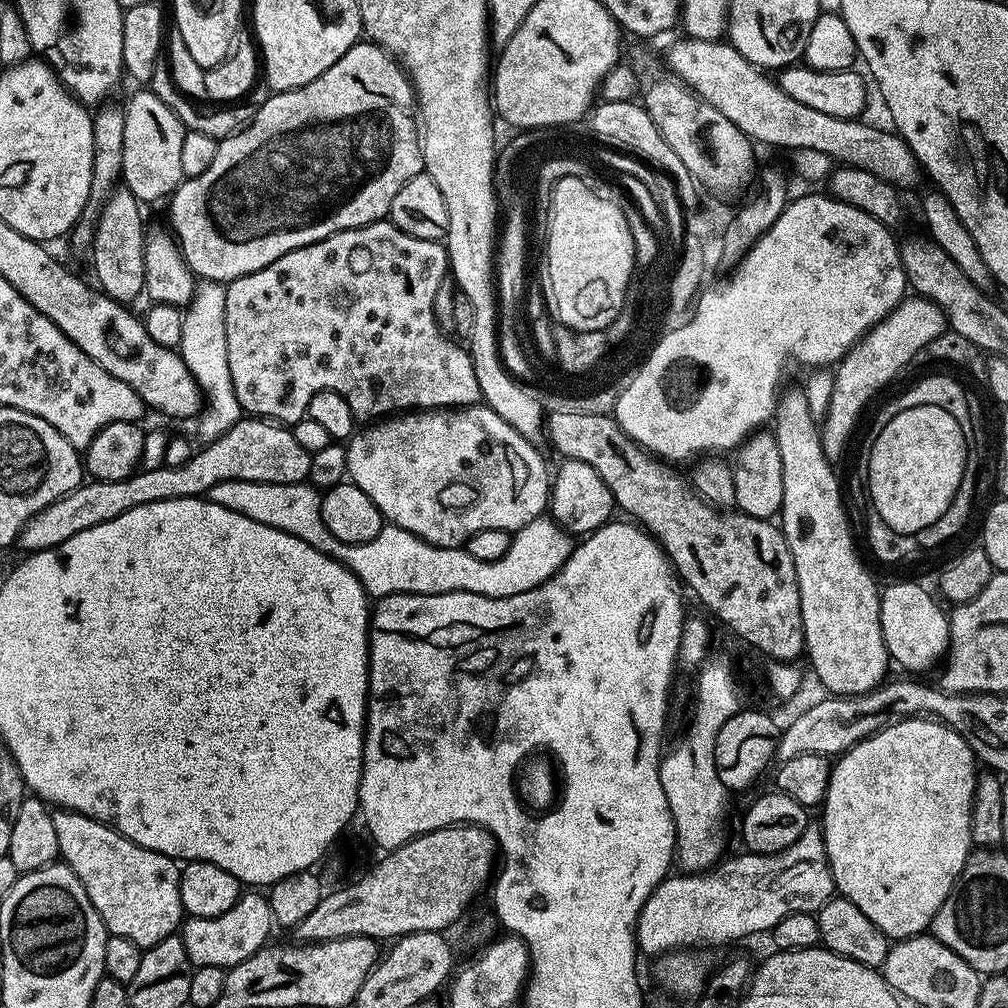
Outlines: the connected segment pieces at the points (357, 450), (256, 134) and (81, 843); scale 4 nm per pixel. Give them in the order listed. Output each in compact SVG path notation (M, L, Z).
M473 406L471 408L457 408L455 410L434 410L430 414L406 414L405 416L393 416L391 418L381 419L379 422L369 423L367 426L361 428L347 441L346 444L348 454L347 479L351 481L351 483L357 484L358 487L360 487L361 492L368 495L370 502L374 502L374 506L378 506L378 510L382 513L385 521L387 521L389 525L406 530L410 534L414 534L426 542L438 545L440 548L459 548L478 530L506 530L507 532L515 533L516 529L529 527L529 525L536 521L539 516L545 515L546 509L549 507L550 468L548 472L547 466L544 465L543 458L540 457L539 450L536 449L539 447L537 447L533 441L522 438L522 434L518 434L518 430L514 430L509 424L502 422L502 418L498 418L498 414L494 414L494 410L490 410L487 406Z
M358 42L350 50L346 50L346 54L342 54L342 58L338 58L338 62L334 62L334 66L326 70L326 74L314 78L314 82L289 92L272 92L269 97L260 109L257 107L253 111L251 120L243 128L219 141L218 154L214 154L214 162L210 162L210 167L203 174L187 177L170 197L172 205L168 208L168 220L172 223L171 235L179 244L180 253L191 268L192 275L201 281L237 280L270 266L270 262L282 258L290 250L310 246L335 232L361 228L375 220L385 219L392 211L394 194L398 194L398 190L402 190L402 186L406 186L410 178L424 172L424 150L422 132L418 127L416 91L412 88L407 72L401 68L400 61L379 44Z
M53 811L54 834L58 834L59 859L78 874L78 882L86 886L86 898L94 902L94 910L102 918L105 928L113 936L130 938L140 949L153 948L162 938L173 935L181 927L184 907L180 901L180 868L170 856L163 856L149 848L135 844L117 832L110 824L104 824L81 812Z

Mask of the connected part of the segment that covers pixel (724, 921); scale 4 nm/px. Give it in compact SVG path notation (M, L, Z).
M794 842L790 846L786 846L786 850L782 850L781 852L775 852L774 854L758 854L757 852L749 852L745 851L743 853L744 856L736 856L733 860L728 860L729 858L724 858L719 861L715 866L699 873L699 874L679 874L680 876L675 876L675 874L669 875L667 878L662 881L655 890L650 894L650 898L646 898L646 902L642 906L642 910L640 911L640 917L636 920L636 942L641 953L649 952L652 955L652 958L659 957L661 954L667 954L673 950L684 950L689 946L696 946L692 944L728 944L731 940L744 940L747 936L752 936L755 932L766 932L766 934L771 933L776 924L782 922L788 915L802 915L804 913L817 913L820 911L820 908L827 902L828 900L833 899L834 893L836 892L836 884L832 880L832 871L830 870L830 866L828 865L828 855L826 854L826 846L820 848L820 844L797 844Z

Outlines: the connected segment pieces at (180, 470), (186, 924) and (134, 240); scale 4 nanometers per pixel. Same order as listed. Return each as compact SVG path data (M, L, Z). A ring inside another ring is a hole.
M241 418L234 422L228 430L226 430L216 440L209 441L203 445L201 450L193 451L190 462L186 462L186 466L166 466L161 465L160 468L154 470L137 470L133 472L130 478L119 480L118 482L106 482L105 480L92 480L91 482L81 483L79 488L74 489L70 494L66 494L58 502L54 502L46 510L42 510L29 522L24 529L20 531L18 541L19 547L24 547L25 553L31 554L41 552L47 548L58 548L62 542L66 542L66 538L74 538L74 534L82 534L82 530L90 530L90 526L98 526L102 522L110 522L110 518L118 518L118 514L126 514L126 510L134 510L134 506L146 506L146 502L166 502L174 498L190 498L191 496L203 497L205 494L211 493L214 486L218 486L222 482L230 482L231 480L241 480L242 482L266 482L267 484L303 484L309 479L311 474L311 462L313 453L306 450L306 446L302 446L302 442L298 442L298 438L294 438L291 427L285 426L279 422L273 422L267 418Z
M245 891L240 900L234 902L234 906L230 906L230 910L226 910L226 914L218 914L214 918L193 916L183 921L182 935L186 946L186 954L191 958L196 968L201 968L202 966L218 966L225 970L233 968L235 964L250 958L250 954L254 954L259 948L265 947L269 943L270 937L268 935L271 934L272 928L274 929L272 911L268 905L267 895L261 894L259 896L256 892L259 891Z
M123 186L117 187L109 196L104 208L100 211L100 216L96 219L96 233L94 242L90 249L92 255L92 268L96 271L95 283L100 291L118 303L125 306L131 305L131 300L136 300L144 292L144 246L146 243L146 231L144 232L144 216L140 213L141 201L130 194L130 190Z

